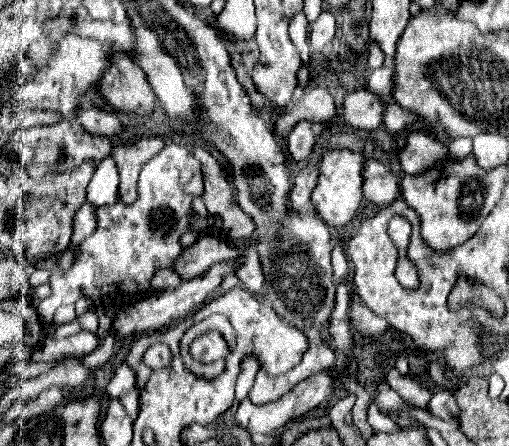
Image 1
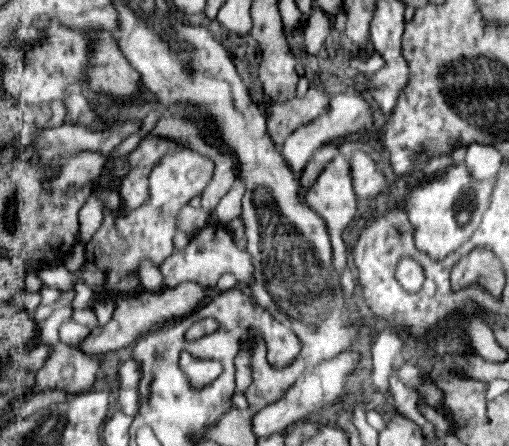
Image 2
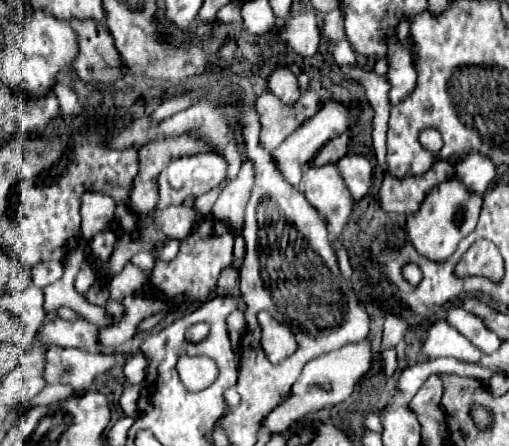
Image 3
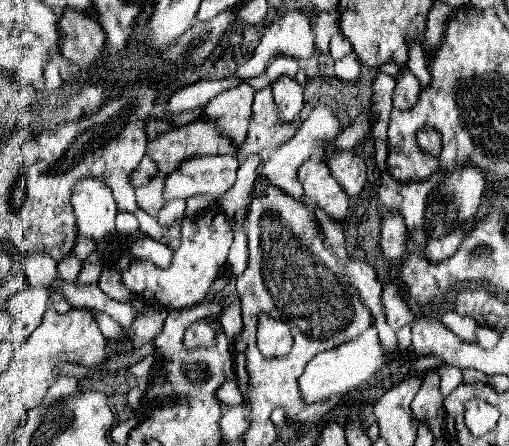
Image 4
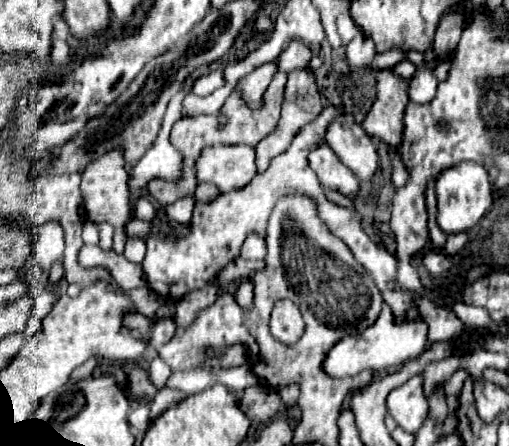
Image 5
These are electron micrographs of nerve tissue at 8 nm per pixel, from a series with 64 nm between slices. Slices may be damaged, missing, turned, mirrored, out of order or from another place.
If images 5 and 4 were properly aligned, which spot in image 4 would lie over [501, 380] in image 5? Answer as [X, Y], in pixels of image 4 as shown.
[486, 393]

